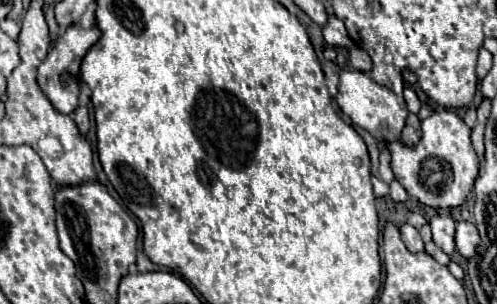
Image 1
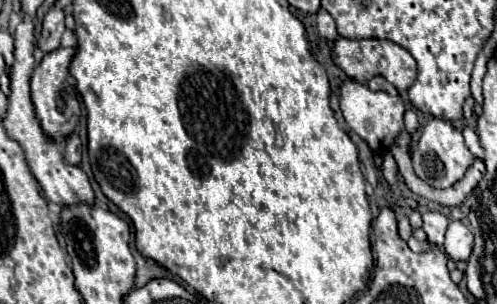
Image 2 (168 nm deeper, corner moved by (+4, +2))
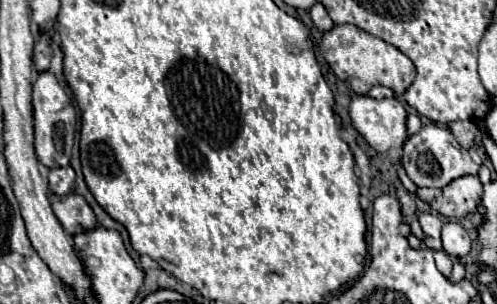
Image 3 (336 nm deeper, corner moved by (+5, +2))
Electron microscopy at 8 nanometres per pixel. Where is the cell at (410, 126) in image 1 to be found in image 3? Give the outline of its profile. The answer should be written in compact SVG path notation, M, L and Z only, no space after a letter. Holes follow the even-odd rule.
M465 175L455 181L451 181L443 189L427 189L419 187L417 197L421 201L427 201L431 209L439 211L445 217L465 217L467 213L473 213L481 201L481 181L477 175Z

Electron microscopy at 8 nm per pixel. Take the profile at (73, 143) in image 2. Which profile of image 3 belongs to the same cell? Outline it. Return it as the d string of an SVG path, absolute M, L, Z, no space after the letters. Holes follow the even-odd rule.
M71 165L67 167L57 167L57 169L51 169L49 173L49 189L57 195L65 195L73 189L73 181L75 181L75 171Z

